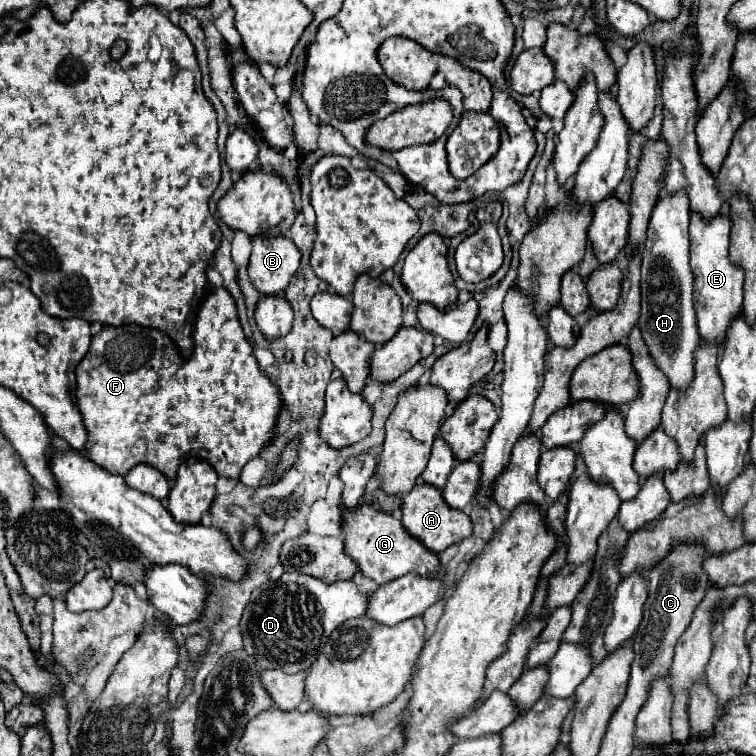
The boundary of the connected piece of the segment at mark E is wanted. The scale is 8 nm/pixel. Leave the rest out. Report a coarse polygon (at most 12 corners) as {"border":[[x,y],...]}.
{"border":[[690,214],[694,308],[720,344],[742,310],[730,218]]}

